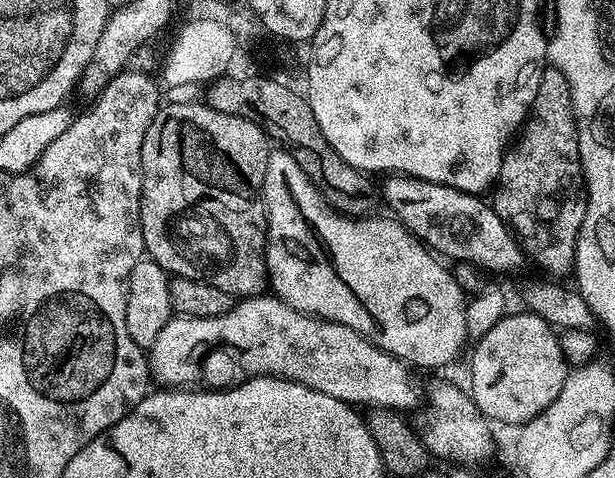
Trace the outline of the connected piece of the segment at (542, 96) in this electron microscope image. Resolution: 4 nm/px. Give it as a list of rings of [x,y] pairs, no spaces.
[[[545,67],[532,111],[518,139],[504,153],[495,192],[496,197],[491,197],[490,203],[515,236],[525,257],[545,268],[549,277],[564,278],[567,272],[569,275],[576,266],[576,243],[588,202],[584,172],[580,169],[570,82],[557,68]]]

